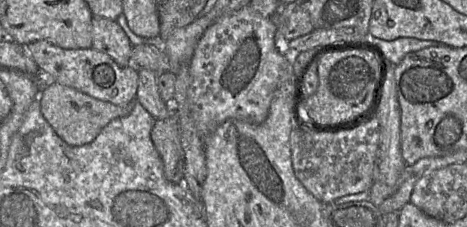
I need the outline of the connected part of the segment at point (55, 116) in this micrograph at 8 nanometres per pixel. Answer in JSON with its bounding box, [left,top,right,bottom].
[38,80,133,146]

